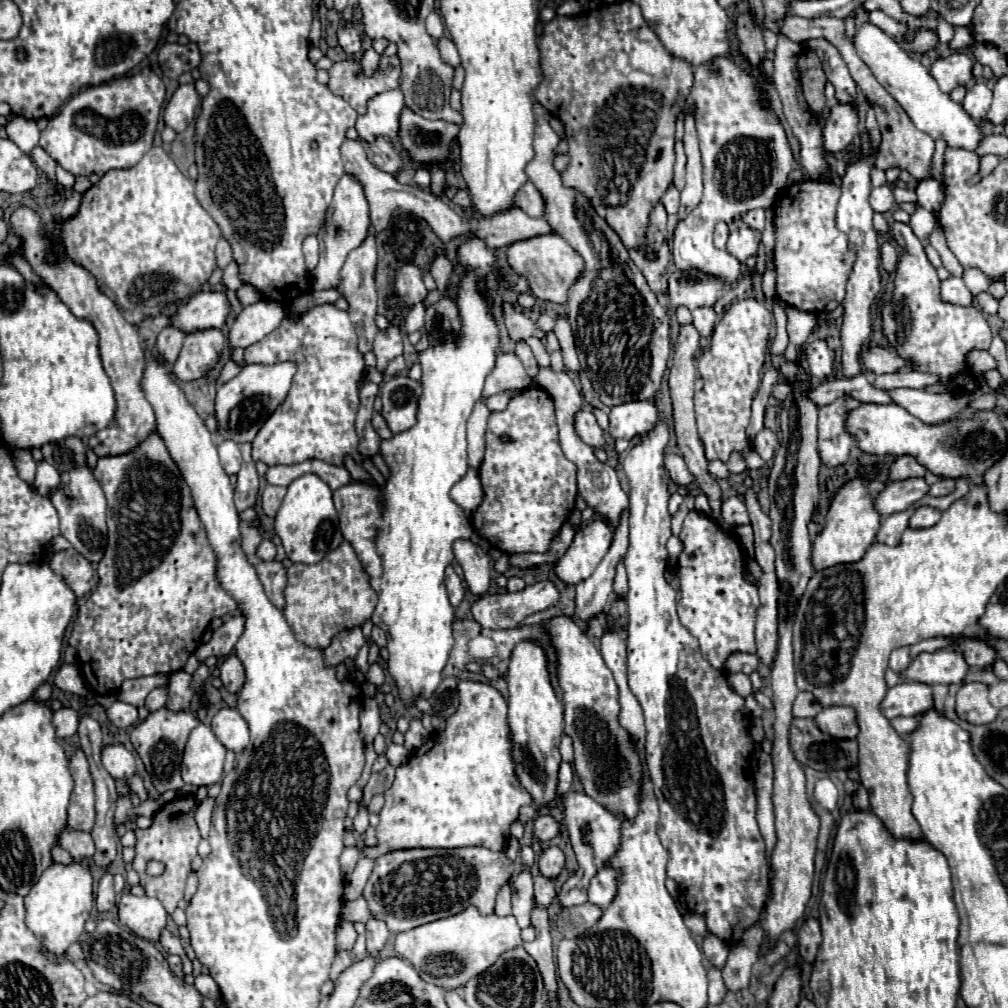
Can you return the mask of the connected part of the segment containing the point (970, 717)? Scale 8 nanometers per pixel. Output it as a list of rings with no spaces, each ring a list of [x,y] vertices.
[[[982,682],[960,686],[956,694],[956,712],[970,724],[990,724],[998,716],[998,708],[988,702],[988,686]]]

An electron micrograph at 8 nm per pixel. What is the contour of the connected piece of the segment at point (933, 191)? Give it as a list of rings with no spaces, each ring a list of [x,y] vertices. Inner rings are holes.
[[[934,178],[922,180],[916,188],[916,196],[918,196],[918,204],[926,210],[930,210],[934,216],[938,216],[938,210],[944,202],[944,192],[942,192],[942,184]]]

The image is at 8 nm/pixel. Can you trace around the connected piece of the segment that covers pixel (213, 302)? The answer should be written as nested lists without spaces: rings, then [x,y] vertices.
[[[198,292],[182,304],[172,316],[172,324],[180,332],[196,332],[196,328],[222,328],[230,314],[230,304],[224,292]]]

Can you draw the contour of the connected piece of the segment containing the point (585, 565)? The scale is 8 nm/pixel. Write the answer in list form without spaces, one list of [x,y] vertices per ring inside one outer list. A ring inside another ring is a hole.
[[[592,520],[590,524],[580,526],[566,554],[554,564],[556,576],[564,584],[578,584],[586,580],[606,556],[612,544],[612,534],[614,530],[604,520]]]

